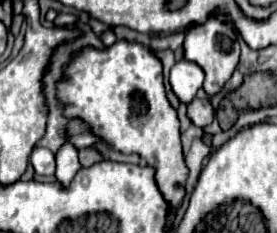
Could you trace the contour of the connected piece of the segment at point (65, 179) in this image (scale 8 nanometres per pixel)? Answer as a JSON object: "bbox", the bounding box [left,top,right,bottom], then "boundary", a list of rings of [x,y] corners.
{"bbox":[56,141,82,185],"boundary":[[[66,141],[56,153],[56,179],[62,185],[68,185],[80,167],[82,165],[78,159],[78,149],[70,141]]]}

